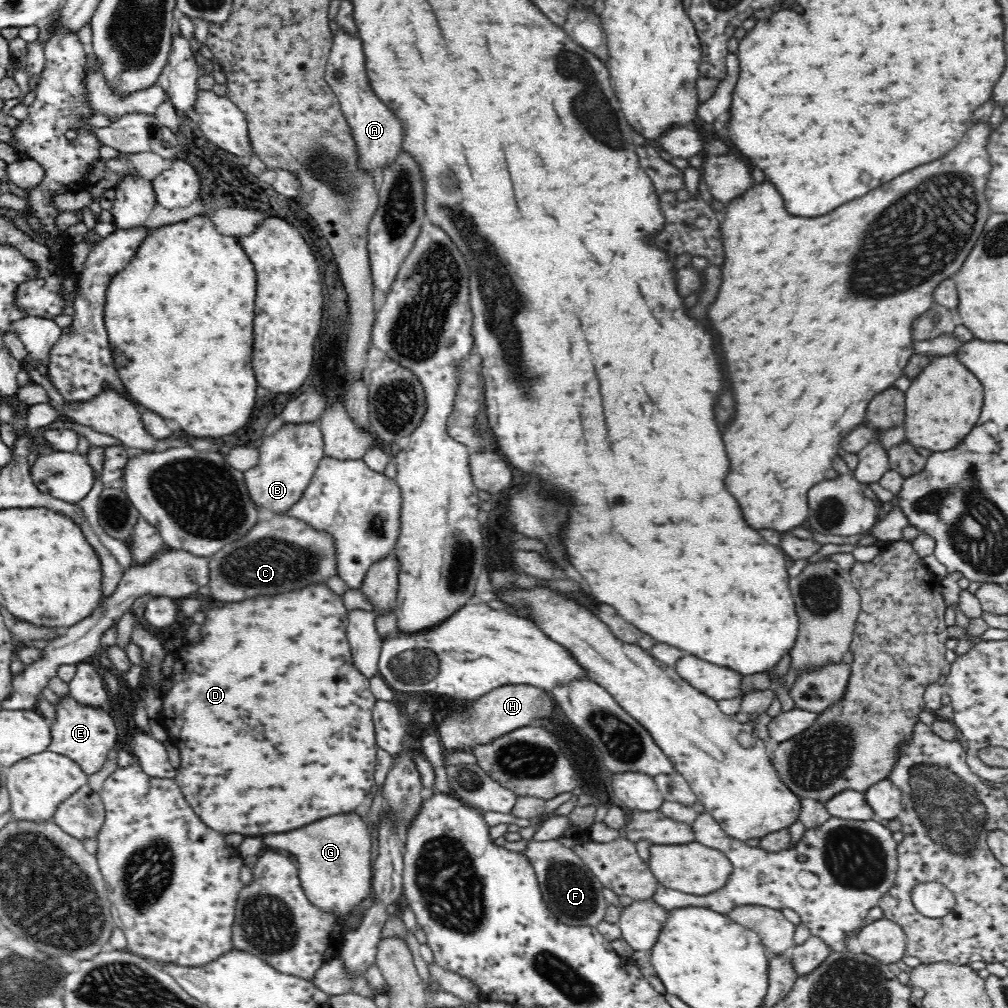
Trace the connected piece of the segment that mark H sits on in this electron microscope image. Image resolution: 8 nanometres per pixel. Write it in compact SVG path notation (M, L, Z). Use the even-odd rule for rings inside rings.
M504 685L484 694L480 700L476 701L476 704L472 703L472 706L478 712L479 719L477 721L470 721L466 708L462 708L462 712L448 715L438 728L440 741L446 751L468 751L476 745L489 743L496 737L509 734L524 726L530 726L534 720L552 718L556 702L548 690L534 685Z

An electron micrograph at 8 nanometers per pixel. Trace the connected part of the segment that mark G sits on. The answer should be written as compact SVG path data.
M353 811L323 817L321 821L285 833L267 834L262 839L266 847L280 848L294 856L297 877L310 904L335 916L341 922L343 934L357 929L348 925L348 918L352 918L358 906L373 894L372 850L365 819Z

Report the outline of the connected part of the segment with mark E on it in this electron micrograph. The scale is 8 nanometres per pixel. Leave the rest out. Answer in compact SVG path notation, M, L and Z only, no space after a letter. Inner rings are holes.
M71 695L61 699L63 701L55 706L57 719L51 722L53 739L49 751L70 758L86 776L92 776L102 770L103 764L112 755L118 736L116 726L106 710L82 706Z

